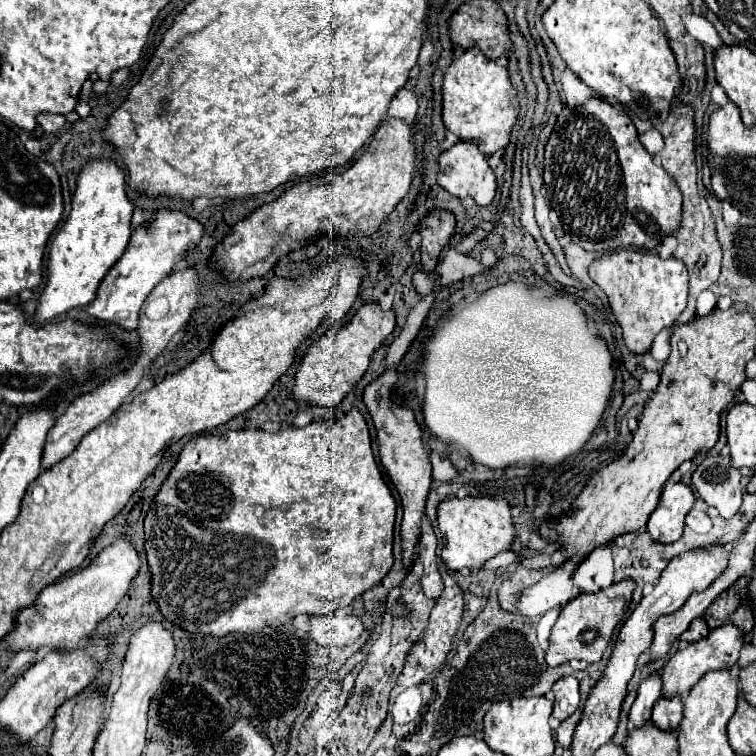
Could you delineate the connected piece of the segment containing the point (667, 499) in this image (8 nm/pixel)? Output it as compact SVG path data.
M667 483L657 509L649 515L647 521L647 533L653 537L653 541L665 545L679 541L683 535L685 517L691 511L693 503L695 495L691 487L683 483Z

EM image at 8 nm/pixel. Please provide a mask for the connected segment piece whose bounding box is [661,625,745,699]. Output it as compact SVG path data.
M723 625L723 627L717 627L713 629L705 639L677 651L669 663L663 667L661 671L661 681L663 681L663 695L667 699L671 697L681 697L685 691L689 691L707 671L713 671L713 669L723 669L723 667L729 667L729 665L735 665L737 659L739 659L739 651L741 651L741 645L743 645L743 633L735 627L735 625Z

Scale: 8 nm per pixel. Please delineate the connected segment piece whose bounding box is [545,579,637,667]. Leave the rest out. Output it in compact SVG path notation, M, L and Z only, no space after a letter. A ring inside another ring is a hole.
M623 579L619 583L613 583L611 587L599 591L599 593L591 593L591 595L579 595L575 599L571 599L563 609L561 615L551 631L549 637L549 649L547 649L547 663L557 667L565 661L571 659L583 659L587 663L597 663L601 661L605 649L611 643L613 631L617 627L617 623L625 617L625 607L627 607L627 597L633 595L637 583L633 579Z

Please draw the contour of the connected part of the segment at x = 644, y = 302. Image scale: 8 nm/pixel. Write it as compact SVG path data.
M615 251L597 259L589 267L589 275L609 297L611 311L623 329L625 345L635 355L647 353L655 335L663 327L671 327L687 307L687 267L677 257L661 259L641 251Z

